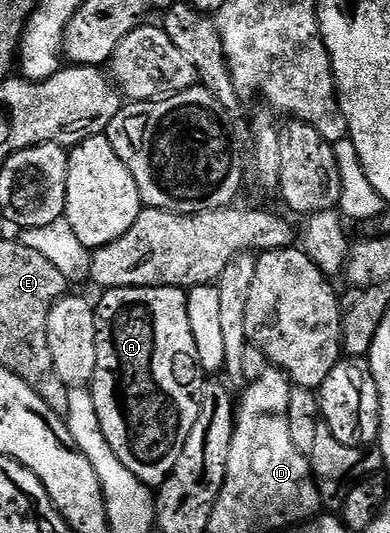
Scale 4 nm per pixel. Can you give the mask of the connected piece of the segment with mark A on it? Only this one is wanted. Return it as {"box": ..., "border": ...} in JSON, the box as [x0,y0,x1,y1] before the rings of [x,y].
{"box":[88,287,204,485],"border":[[[111,287],[101,292],[102,300],[97,300],[94,316],[96,317],[96,373],[88,390],[96,401],[96,413],[100,417],[100,429],[104,429],[104,437],[108,437],[108,445],[112,445],[112,453],[124,461],[124,466],[132,469],[140,481],[151,485],[161,485],[176,469],[176,461],[180,461],[180,453],[184,453],[184,441],[188,441],[188,433],[192,433],[192,425],[196,425],[196,417],[200,417],[202,404],[202,388],[204,372],[198,354],[196,341],[192,341],[192,325],[188,325],[188,309],[186,308],[187,292],[181,287]]]}

